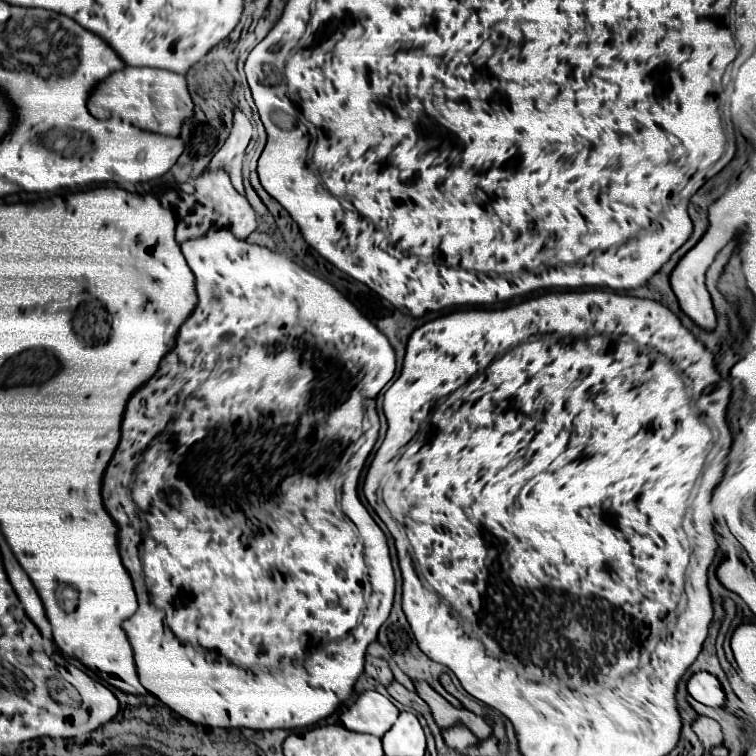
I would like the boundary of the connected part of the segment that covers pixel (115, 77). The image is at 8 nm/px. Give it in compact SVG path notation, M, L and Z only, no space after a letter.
M125 67L125 71L113 73L111 77L107 77L107 81L103 81L103 85L99 85L99 89L95 89L87 107L95 117L109 117L115 111L139 129L171 137L179 137L181 125L195 115L187 79L183 75L151 67Z

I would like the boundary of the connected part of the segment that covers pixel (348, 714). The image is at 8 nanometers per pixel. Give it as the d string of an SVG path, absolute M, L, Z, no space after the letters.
M365 691L339 719L349 731L383 737L385 731L395 723L397 715L399 709L387 697L377 691Z

